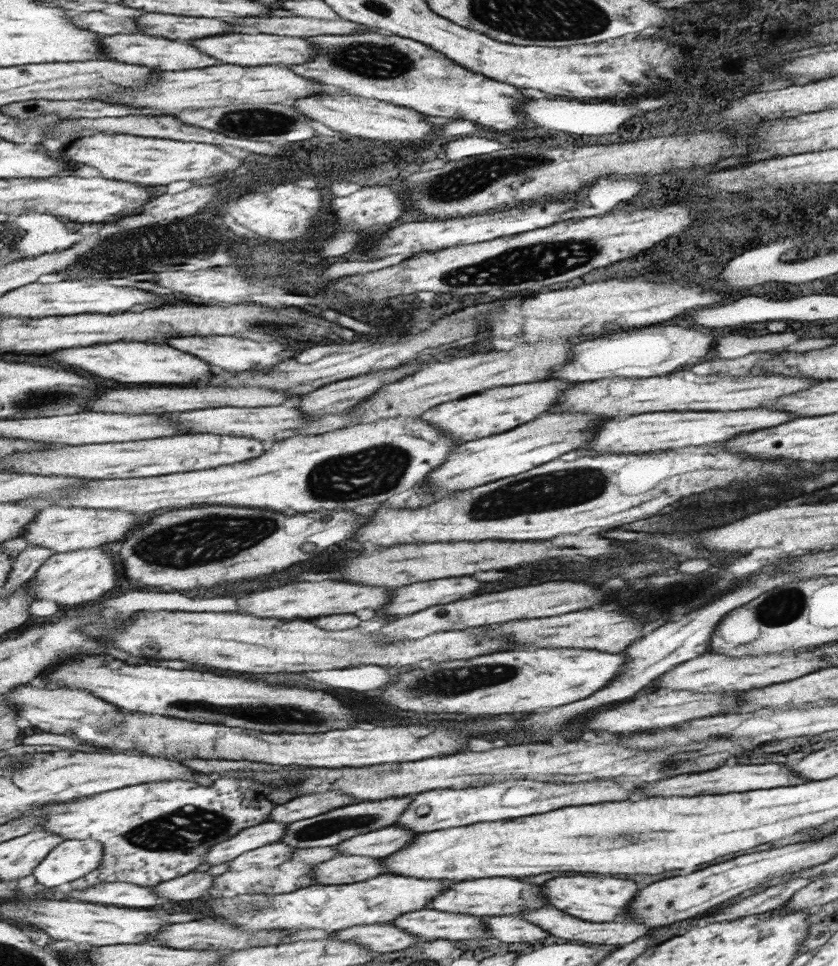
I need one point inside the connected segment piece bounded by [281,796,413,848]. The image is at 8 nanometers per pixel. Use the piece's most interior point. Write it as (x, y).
(328, 829)

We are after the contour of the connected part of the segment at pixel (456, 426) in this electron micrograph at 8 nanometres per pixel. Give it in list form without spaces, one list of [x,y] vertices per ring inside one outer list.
[[[543,380],[543,382],[529,382],[529,384],[515,384],[515,386],[497,386],[497,390],[485,390],[485,394],[473,394],[473,398],[461,398],[455,402],[445,402],[445,406],[436,406],[420,418],[439,426],[450,438],[461,442],[469,442],[476,438],[485,438],[492,434],[501,434],[533,420],[535,416],[548,410],[564,393],[565,387],[579,382],[565,382],[564,380]]]

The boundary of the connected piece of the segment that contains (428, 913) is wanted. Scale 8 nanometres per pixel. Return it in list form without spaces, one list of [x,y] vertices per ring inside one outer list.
[[[427,908],[412,913],[392,922],[401,930],[420,936],[424,940],[471,940],[485,938],[486,930],[479,916],[455,914]]]

